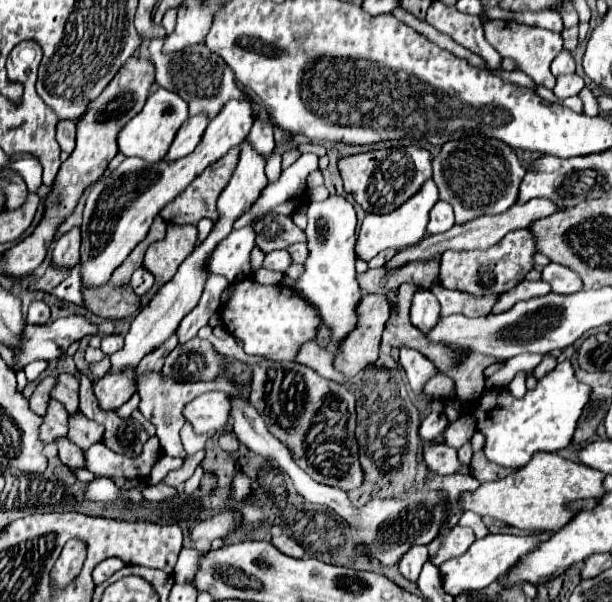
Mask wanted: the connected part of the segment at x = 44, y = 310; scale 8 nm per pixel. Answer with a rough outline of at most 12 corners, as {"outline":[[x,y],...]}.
{"outline":[[32,302],[28,324],[46,324],[50,308],[46,302]]}

